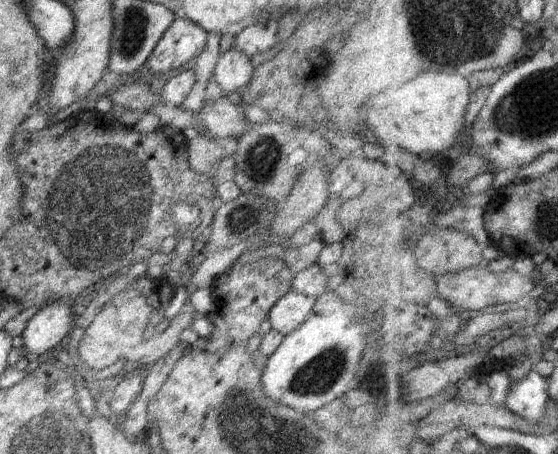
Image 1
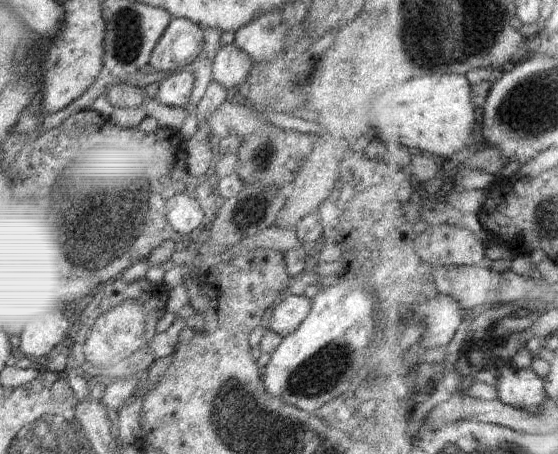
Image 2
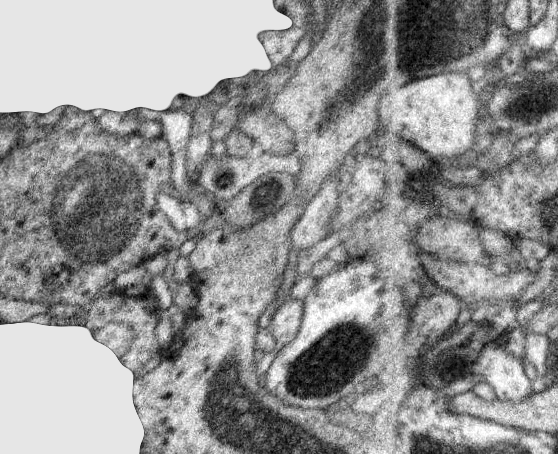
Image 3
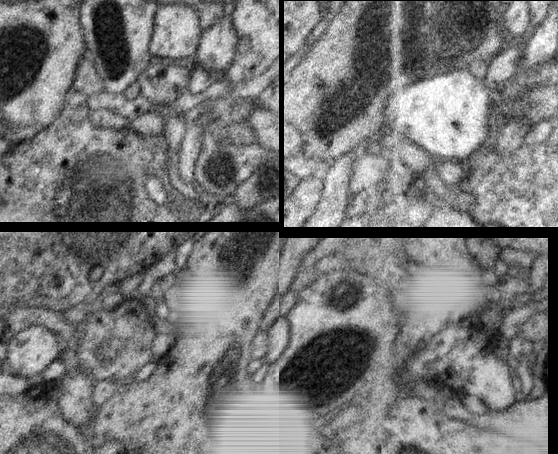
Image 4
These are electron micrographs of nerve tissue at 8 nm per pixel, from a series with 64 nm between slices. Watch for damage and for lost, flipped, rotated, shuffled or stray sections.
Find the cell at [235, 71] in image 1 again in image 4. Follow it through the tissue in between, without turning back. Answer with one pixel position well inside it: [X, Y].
[218, 48]

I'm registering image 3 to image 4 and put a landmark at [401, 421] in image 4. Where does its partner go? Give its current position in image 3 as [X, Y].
[412, 411]

